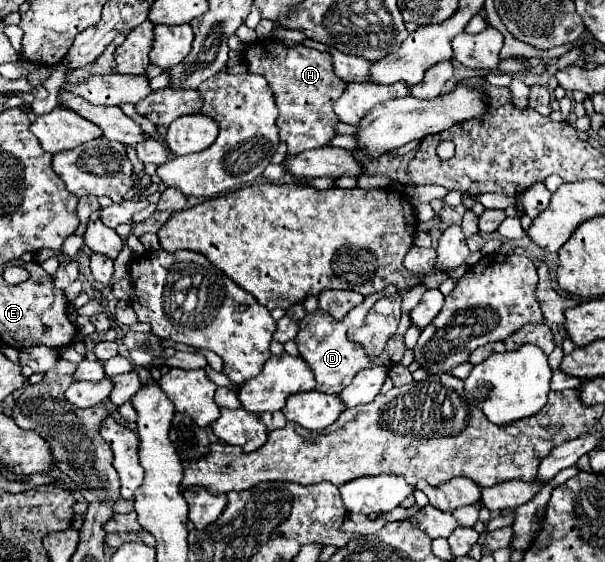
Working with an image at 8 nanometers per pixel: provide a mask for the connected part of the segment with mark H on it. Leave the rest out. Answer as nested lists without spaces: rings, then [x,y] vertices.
[[[263,38],[247,44],[243,60],[249,72],[261,74],[269,82],[279,108],[277,128],[281,142],[287,144],[287,156],[321,148],[321,144],[329,144],[335,138],[339,118],[333,112],[333,104],[345,92],[347,84],[335,76],[333,62],[327,52],[319,52],[303,44],[285,46],[275,38]]]

